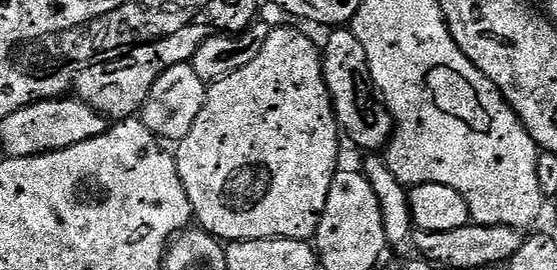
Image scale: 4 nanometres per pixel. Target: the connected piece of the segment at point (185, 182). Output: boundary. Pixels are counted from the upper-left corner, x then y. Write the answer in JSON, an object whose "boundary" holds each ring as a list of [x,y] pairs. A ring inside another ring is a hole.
{"boundary":[[[273,26],[266,37],[266,45],[262,45],[262,53],[250,61],[238,73],[230,73],[230,77],[222,77],[208,87],[208,96],[204,98],[202,113],[198,113],[198,121],[190,128],[190,133],[175,148],[174,154],[178,165],[178,177],[182,177],[182,185],[188,194],[195,222],[203,230],[215,235],[221,241],[243,241],[245,239],[302,239],[311,240],[318,229],[320,214],[326,209],[326,197],[330,197],[330,185],[334,181],[340,163],[340,139],[342,132],[340,122],[332,108],[332,98],[324,80],[324,61],[321,48],[308,35],[303,35],[296,27]]]}

